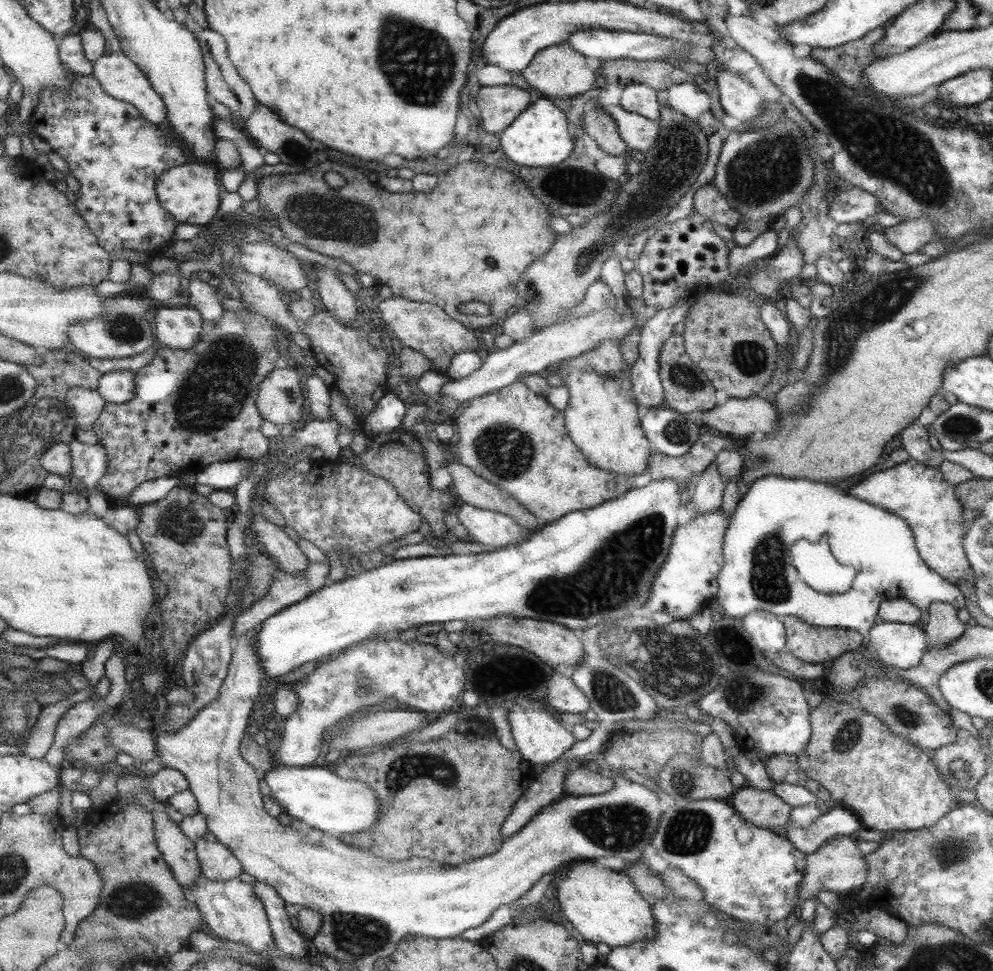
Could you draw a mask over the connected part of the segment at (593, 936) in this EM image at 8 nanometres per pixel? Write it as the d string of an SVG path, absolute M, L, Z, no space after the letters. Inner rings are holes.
M572 862L559 868L549 882L566 923L587 943L605 943L610 948L650 939L655 932L651 903L634 885L632 878L615 868L596 862Z

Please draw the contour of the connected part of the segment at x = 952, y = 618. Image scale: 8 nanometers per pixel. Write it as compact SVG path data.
M944 602L932 603L928 607L925 634L929 635L930 647L942 647L955 637L961 636L965 625L957 619L957 611Z

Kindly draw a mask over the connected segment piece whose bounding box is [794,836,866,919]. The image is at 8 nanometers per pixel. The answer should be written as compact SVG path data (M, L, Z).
M839 836L825 840L818 846L816 851L806 854L804 857L808 859L808 866L805 869L804 884L801 885L798 894L799 901L794 910L794 919L800 914L799 906L808 900L810 896L814 896L822 890L839 894L859 886L864 881L866 873L864 856L865 854L861 854L855 846L854 837Z

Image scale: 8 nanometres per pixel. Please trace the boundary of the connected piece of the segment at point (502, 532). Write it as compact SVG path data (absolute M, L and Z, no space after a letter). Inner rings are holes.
M463 503L457 509L458 517L467 527L471 536L480 544L489 544L500 549L519 540L519 523L501 511L485 510Z

